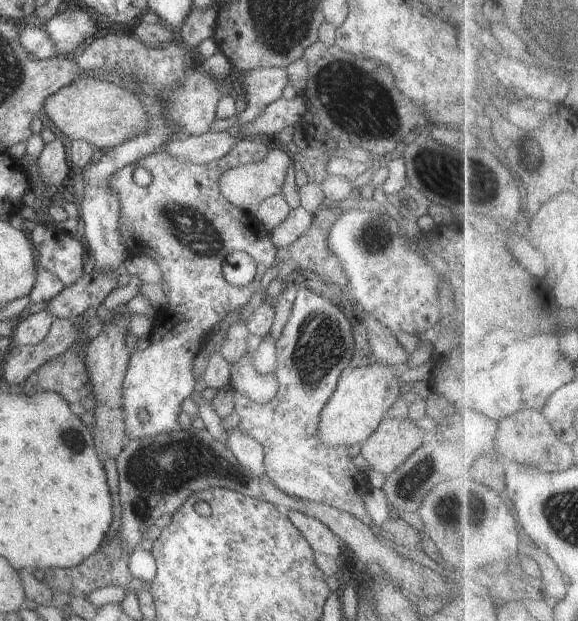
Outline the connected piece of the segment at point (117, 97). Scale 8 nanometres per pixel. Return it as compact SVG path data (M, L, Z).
M82 76L50 94L42 110L59 132L72 141L85 141L102 152L116 147L149 126L144 104L129 90L92 76Z

